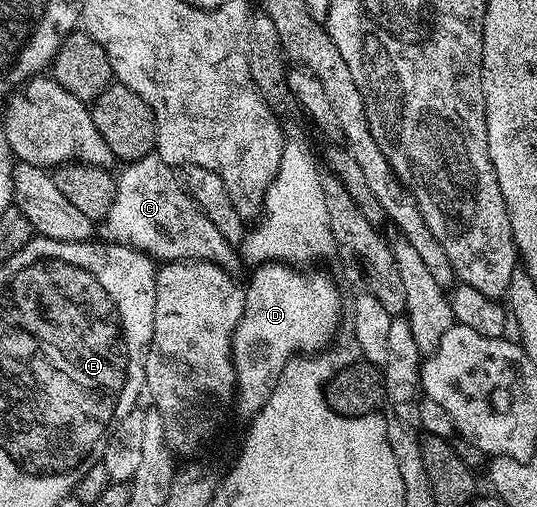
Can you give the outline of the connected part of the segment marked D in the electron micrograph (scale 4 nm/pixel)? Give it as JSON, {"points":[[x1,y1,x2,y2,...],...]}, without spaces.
{"points":[[266,263,256,266,252,272,249,285,244,286,243,315,233,332,233,366,237,372,235,409,246,415,258,413,267,399,271,399,271,391,291,358,328,350,328,342,336,335,341,321,341,293,331,278,321,273,301,273,305,271,288,263]]}

